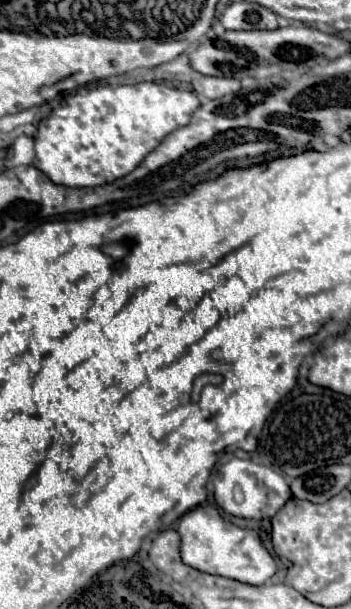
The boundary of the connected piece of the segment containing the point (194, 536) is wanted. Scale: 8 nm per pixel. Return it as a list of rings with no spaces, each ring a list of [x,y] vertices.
[[[199,506],[181,516],[177,532],[181,536],[181,560],[201,572],[225,576],[251,586],[261,586],[271,580],[277,566],[273,556],[259,542],[259,536],[251,530],[243,530],[231,522],[225,522],[215,506]]]

